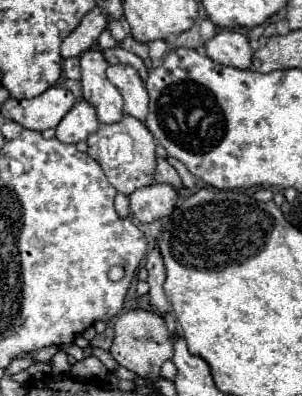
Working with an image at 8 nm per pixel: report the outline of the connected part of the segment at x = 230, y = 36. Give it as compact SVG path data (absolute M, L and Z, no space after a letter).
M237 31L217 33L213 39L209 39L205 43L205 51L213 61L217 61L221 65L229 65L229 67L237 67L237 69L251 67L253 51L249 47L249 41Z

